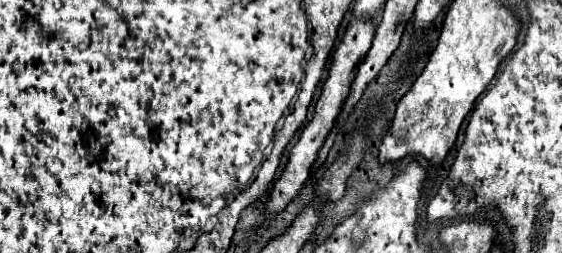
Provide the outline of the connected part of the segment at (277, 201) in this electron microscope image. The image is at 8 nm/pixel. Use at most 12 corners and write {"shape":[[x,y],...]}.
{"shape":[[352,19],[334,51],[314,115],[266,201],[280,213],[308,179],[374,39]]}

